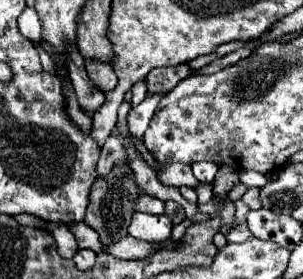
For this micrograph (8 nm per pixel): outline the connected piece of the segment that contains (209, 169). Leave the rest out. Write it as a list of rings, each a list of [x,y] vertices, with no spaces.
[[[194,162],[192,170],[194,170],[194,176],[198,178],[198,182],[210,184],[214,180],[216,172],[218,172],[218,164],[214,164],[214,162]]]

